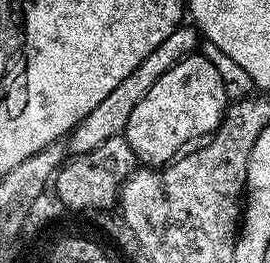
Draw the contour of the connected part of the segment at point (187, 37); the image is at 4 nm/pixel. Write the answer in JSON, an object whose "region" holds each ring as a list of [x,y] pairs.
{"region":[[[181,23],[173,33],[166,35],[166,39],[162,39],[162,43],[158,43],[158,47],[154,47],[154,51],[150,51],[150,55],[146,55],[146,59],[142,59],[142,63],[138,63],[138,67],[134,67],[134,71],[130,71],[130,75],[126,75],[126,79],[122,79],[122,83],[118,83],[118,87],[114,87],[114,91],[110,91],[110,95],[106,95],[106,99],[94,107],[94,111],[90,111],[90,115],[86,115],[86,119],[77,123],[67,138],[67,152],[72,155],[89,153],[94,151],[94,147],[106,143],[106,139],[121,136],[126,123],[130,123],[130,114],[138,99],[142,99],[142,95],[146,95],[146,91],[150,91],[150,87],[154,87],[154,83],[158,83],[158,79],[170,71],[174,63],[193,56],[197,52],[196,41],[198,42],[197,30],[188,23]]]}

